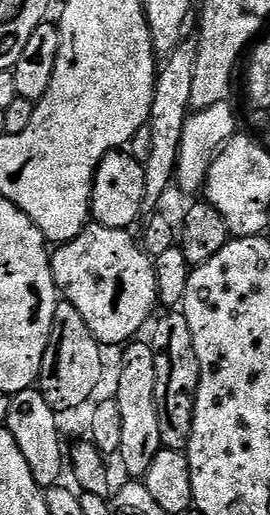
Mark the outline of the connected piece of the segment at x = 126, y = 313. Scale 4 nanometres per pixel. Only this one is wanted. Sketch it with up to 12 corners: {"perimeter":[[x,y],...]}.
{"perimeter":[[89,225],[51,255],[58,292],[106,348],[159,307],[154,260]]}

